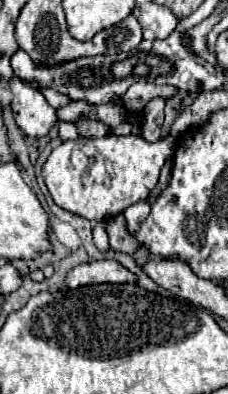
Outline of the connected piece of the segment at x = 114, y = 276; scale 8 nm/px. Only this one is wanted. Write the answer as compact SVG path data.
M91 260L87 264L75 266L65 280L65 290L67 288L77 288L77 286L87 286L87 284L135 284L137 276L129 272L125 266L121 266L117 260Z

